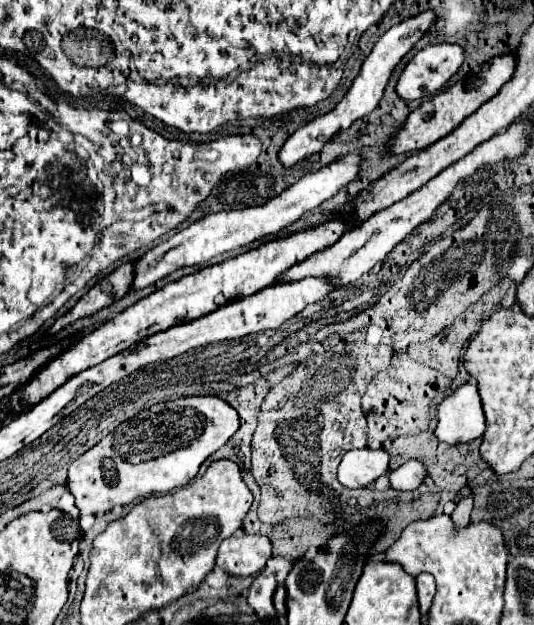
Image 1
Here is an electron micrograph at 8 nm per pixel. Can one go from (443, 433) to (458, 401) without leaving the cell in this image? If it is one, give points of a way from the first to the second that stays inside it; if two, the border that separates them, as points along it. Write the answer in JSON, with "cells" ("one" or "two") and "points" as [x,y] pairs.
{"cells":"one","points":[[452,418]]}

